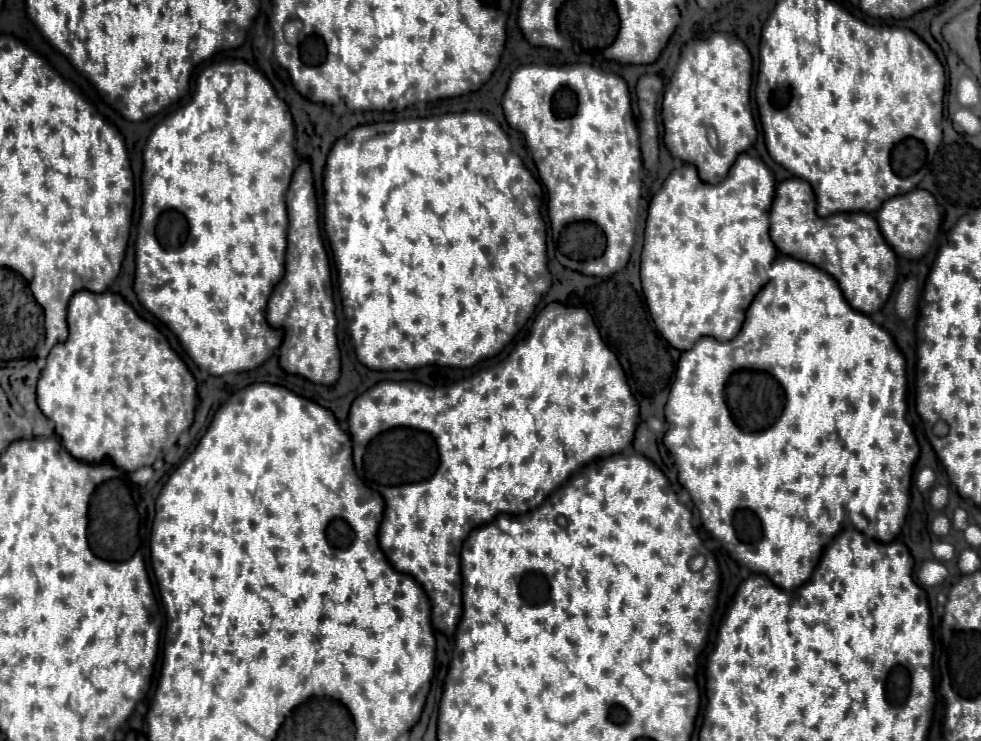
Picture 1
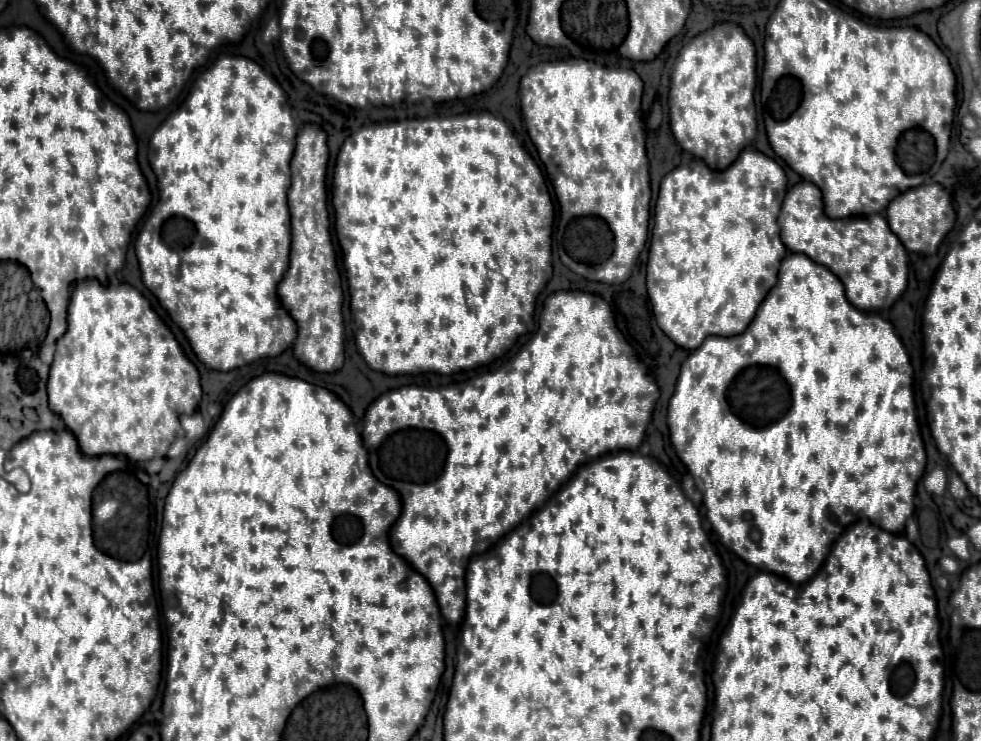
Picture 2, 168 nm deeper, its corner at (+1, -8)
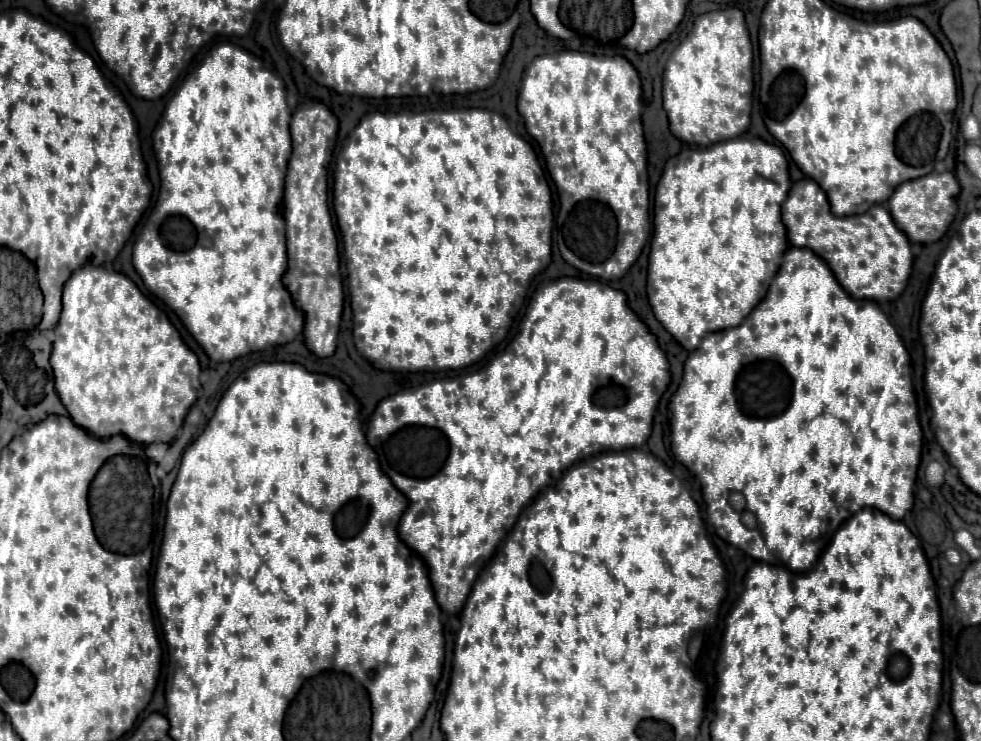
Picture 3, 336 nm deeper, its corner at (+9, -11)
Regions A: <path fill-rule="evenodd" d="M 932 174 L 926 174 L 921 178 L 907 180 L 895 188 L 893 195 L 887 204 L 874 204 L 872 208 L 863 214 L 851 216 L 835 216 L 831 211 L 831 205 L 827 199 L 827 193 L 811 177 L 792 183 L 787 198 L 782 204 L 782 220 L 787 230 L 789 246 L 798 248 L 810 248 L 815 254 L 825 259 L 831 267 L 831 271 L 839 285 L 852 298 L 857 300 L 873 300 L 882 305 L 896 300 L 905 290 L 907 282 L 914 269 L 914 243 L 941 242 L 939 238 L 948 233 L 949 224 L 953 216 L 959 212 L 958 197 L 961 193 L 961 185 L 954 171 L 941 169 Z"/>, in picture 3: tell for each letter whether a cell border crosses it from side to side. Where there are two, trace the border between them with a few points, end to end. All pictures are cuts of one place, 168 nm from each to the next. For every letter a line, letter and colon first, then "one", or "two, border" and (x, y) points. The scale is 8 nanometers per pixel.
A: two, border (887, 204), (886, 206), (892, 220), (913, 243)

